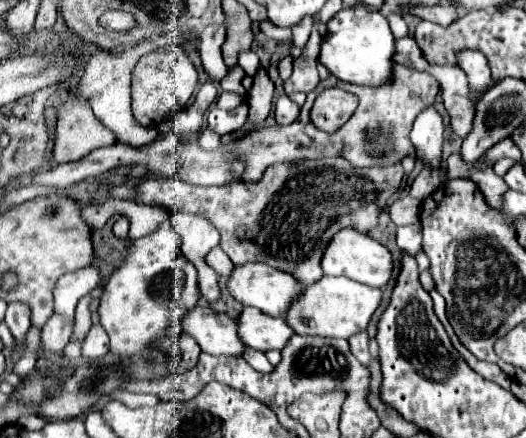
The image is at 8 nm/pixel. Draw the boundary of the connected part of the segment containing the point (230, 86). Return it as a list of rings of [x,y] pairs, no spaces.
[[[237,67],[237,71],[229,71],[227,73],[227,85],[223,85],[223,89],[231,91],[231,93],[239,93],[239,95],[245,95],[247,91],[243,89],[241,85],[241,79],[245,77],[245,71],[241,67]]]

